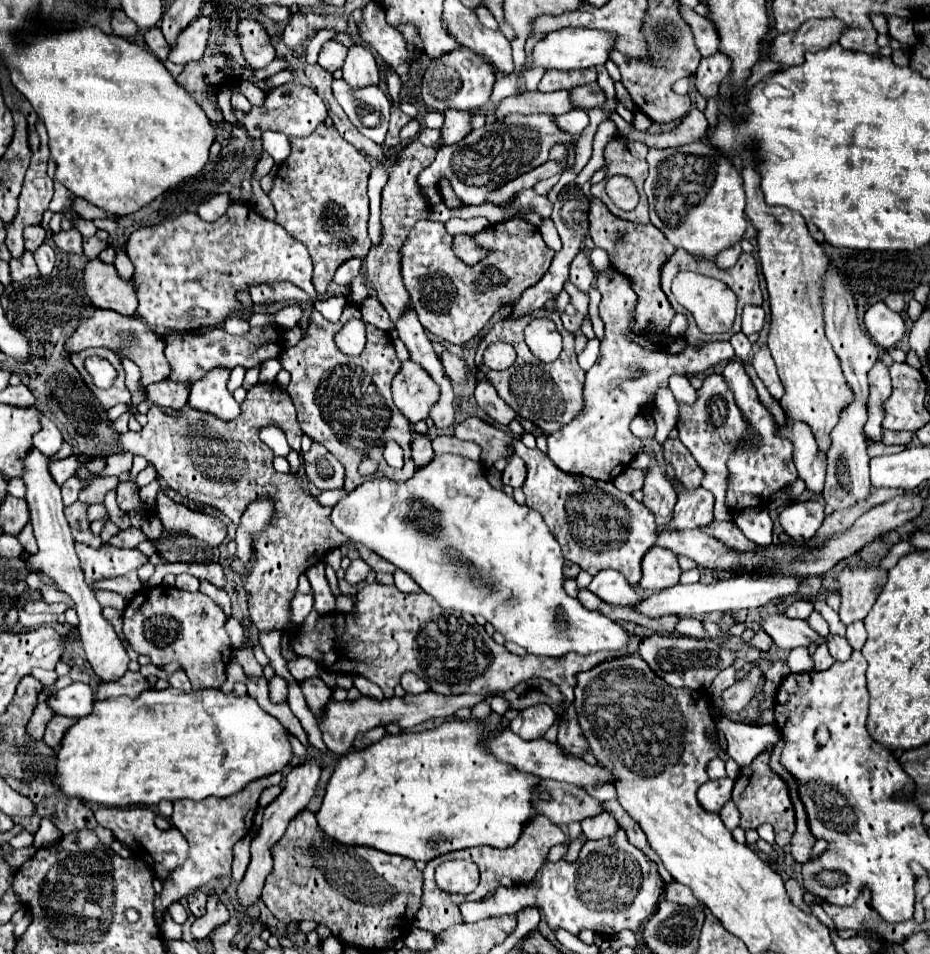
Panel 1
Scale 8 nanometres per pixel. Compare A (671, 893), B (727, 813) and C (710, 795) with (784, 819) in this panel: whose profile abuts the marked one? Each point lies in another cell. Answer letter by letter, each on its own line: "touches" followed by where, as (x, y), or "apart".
A: apart
B: touches (738, 810)
C: touches (731, 790)

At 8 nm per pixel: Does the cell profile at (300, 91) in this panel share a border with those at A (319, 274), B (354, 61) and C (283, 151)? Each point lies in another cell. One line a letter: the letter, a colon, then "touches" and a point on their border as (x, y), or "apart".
A: touches (309, 134)
B: apart
C: touches (276, 131)

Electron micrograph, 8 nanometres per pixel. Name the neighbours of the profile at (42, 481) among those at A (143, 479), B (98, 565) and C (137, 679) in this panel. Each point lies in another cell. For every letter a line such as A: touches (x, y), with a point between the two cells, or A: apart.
A: apart
B: touches (80, 565)
C: touches (114, 680)

